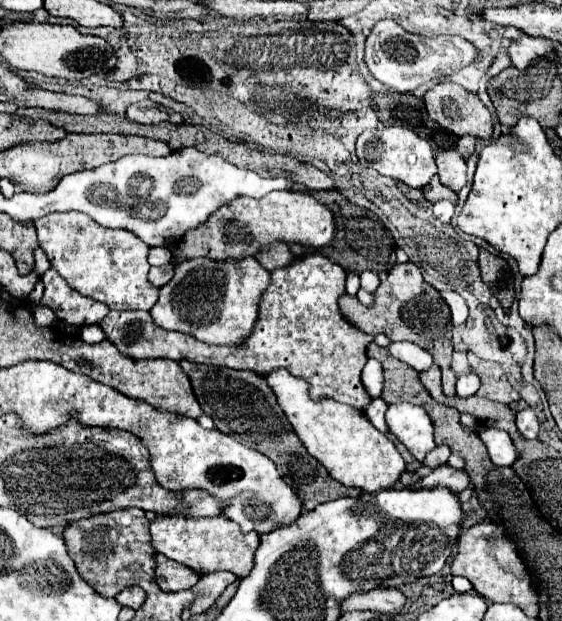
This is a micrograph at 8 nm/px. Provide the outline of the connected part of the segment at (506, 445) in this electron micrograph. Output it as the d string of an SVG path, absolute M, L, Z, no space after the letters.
M483 427L479 429L479 437L485 443L489 457L495 465L513 465L513 461L517 459L517 451L515 451L511 437L505 431Z

